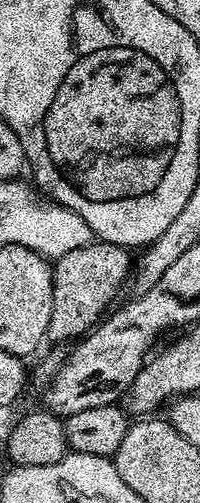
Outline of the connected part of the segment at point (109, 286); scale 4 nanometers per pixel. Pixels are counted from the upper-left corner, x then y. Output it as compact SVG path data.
M92 241L86 243L81 249L73 249L73 253L65 253L64 255L58 256L54 260L53 263L53 283L55 288L53 289L53 313L49 316L49 329L47 330L47 339L50 342L55 343L67 343L70 344L72 341L78 340L80 337L86 336L88 332L92 330L104 318L105 312L103 310L106 309L107 306L110 305L111 302L115 299L115 294L118 293L119 290L122 289L123 286L128 286L129 280L133 275L133 255L131 259L132 252L125 247L118 247L117 245L113 245L112 243L105 243L102 241Z

